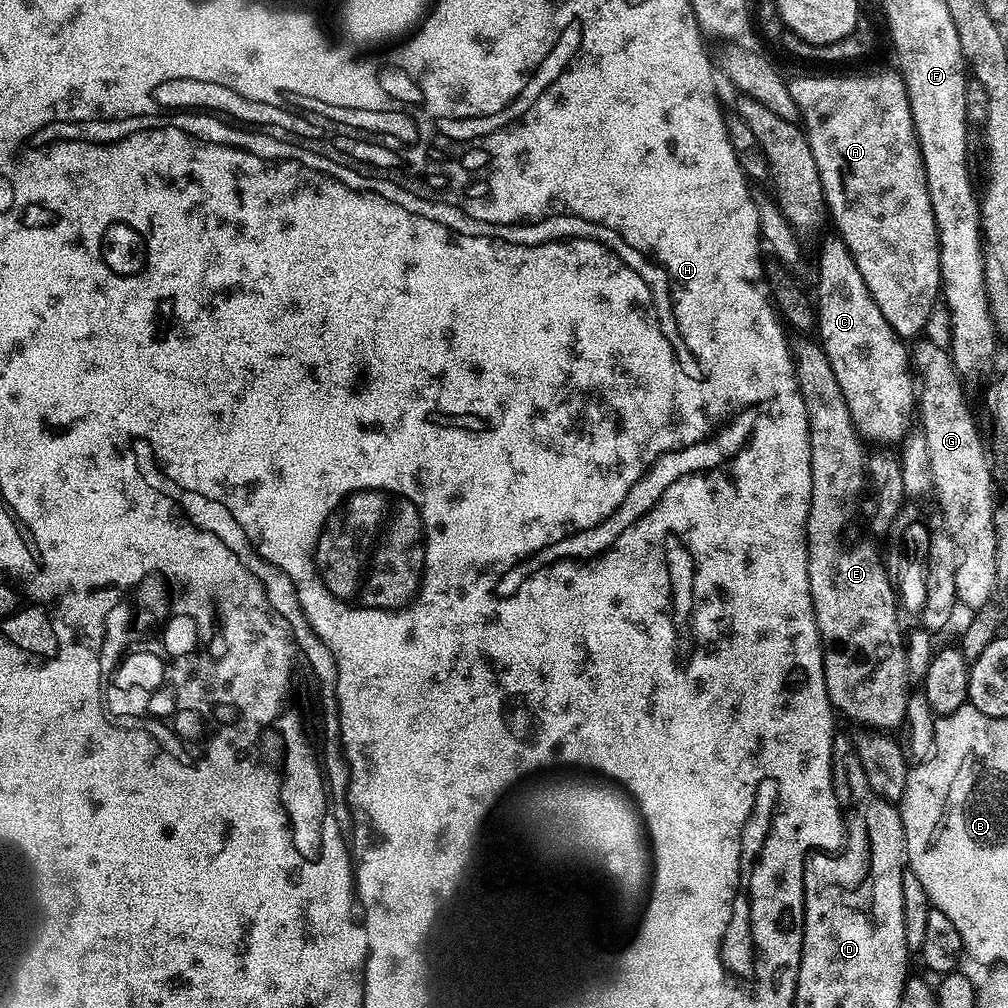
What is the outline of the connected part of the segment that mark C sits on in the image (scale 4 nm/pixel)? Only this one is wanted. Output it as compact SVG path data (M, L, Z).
M839 238L831 239L820 248L820 277L816 280L816 294L814 292L818 333L820 332L818 343L826 358L830 358L834 378L838 378L838 386L842 386L842 394L846 398L846 406L850 408L850 418L856 431L865 441L873 440L876 446L892 446L892 443L895 445L903 441L913 427L912 418L914 422L914 409L918 404L914 386L912 390L914 368L910 363L910 348L892 329L890 322L882 318L882 310L878 310L878 302L874 302L870 290L866 290L866 282L862 282L862 274L858 274L858 266L846 242Z

